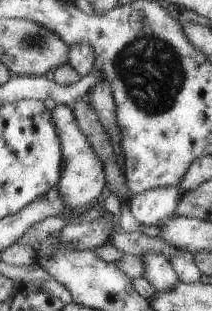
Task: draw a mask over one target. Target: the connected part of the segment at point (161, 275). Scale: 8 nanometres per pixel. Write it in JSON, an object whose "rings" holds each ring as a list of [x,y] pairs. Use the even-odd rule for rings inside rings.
{"rings":[[[146,252],[142,256],[142,261],[144,264],[144,277],[156,291],[164,291],[178,286],[179,277],[165,255]]]}

